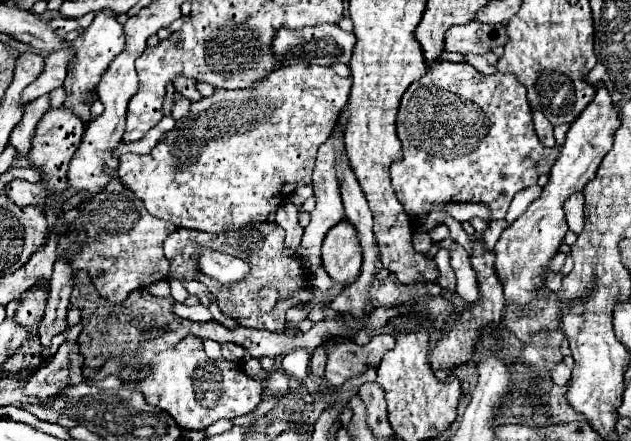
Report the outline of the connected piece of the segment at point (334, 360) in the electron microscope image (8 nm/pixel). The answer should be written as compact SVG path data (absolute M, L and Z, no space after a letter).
M379 334L365 346L357 346L347 338L347 344L335 344L335 340L325 342L329 346L329 360L325 368L325 378L341 388L347 380L363 374L367 368L377 368L383 354L395 346L395 338L389 334Z

